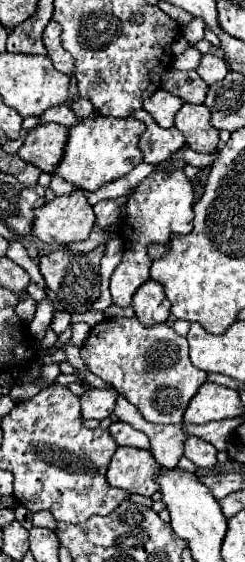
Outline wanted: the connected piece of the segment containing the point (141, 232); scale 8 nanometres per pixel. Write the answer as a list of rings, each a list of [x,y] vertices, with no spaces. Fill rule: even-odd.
[[[158,171],[148,175],[130,195],[128,195],[128,215],[124,218],[126,225],[121,228],[124,253],[122,261],[110,277],[112,303],[118,307],[130,307],[132,295],[144,285],[150,275],[150,263],[146,257],[148,243],[166,245],[170,233],[190,233],[192,231],[192,205],[194,205],[194,187],[184,171]],[[132,227],[132,230],[129,230]]]

